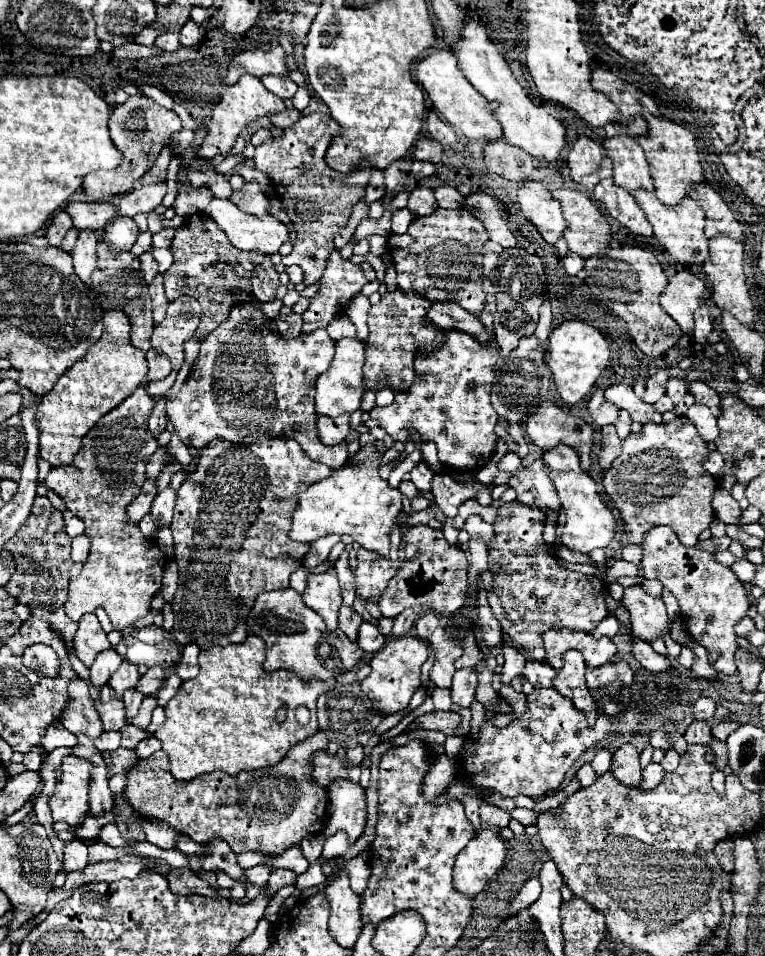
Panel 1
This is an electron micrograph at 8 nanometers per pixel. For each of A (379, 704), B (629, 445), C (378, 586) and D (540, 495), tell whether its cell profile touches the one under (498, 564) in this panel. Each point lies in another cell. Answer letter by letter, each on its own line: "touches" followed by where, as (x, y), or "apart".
A: apart
B: apart
C: apart
D: touches (543, 527)

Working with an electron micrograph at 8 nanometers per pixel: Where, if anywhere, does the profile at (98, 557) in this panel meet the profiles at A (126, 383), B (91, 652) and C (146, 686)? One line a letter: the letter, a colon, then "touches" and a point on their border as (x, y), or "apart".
A: touches (95, 424)
B: touches (83, 615)
C: apart

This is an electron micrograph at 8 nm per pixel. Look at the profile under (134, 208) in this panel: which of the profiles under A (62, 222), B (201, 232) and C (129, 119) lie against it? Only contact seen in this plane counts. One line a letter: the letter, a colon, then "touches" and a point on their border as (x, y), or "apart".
A: apart
B: apart
C: touches (128, 191)

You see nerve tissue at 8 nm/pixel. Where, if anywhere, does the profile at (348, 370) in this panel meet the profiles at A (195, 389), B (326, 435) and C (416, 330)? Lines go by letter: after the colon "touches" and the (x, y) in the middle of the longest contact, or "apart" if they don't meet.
A: touches (319, 375)
B: touches (335, 416)
C: touches (363, 366)

